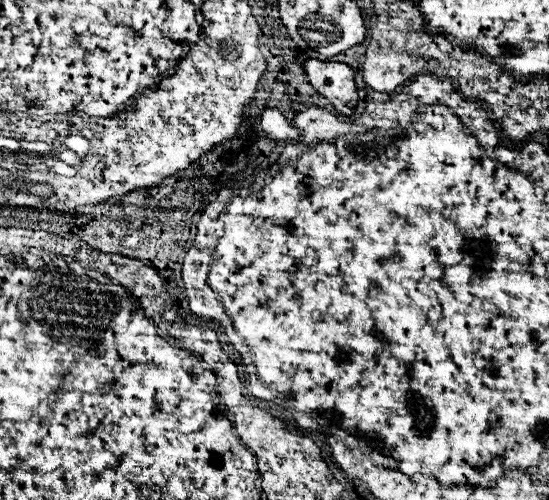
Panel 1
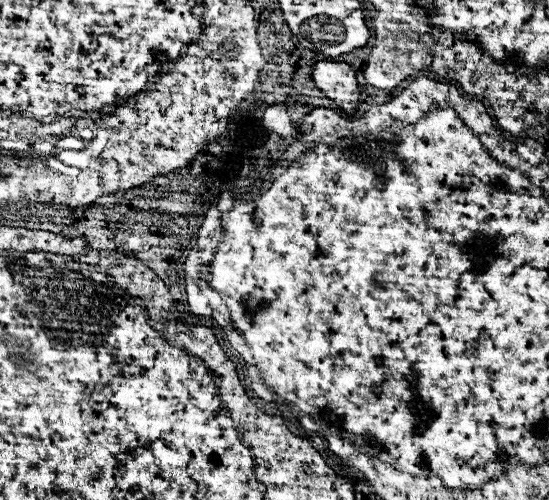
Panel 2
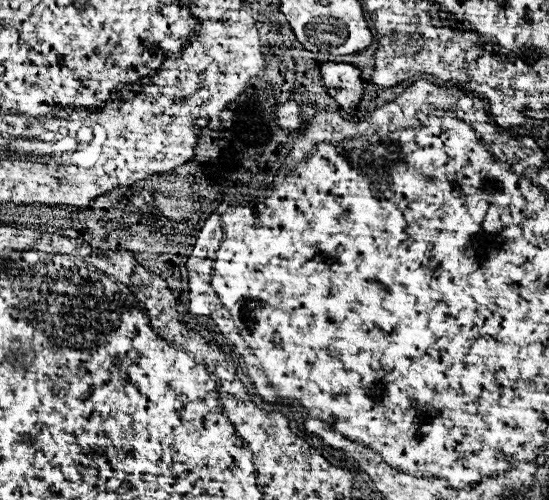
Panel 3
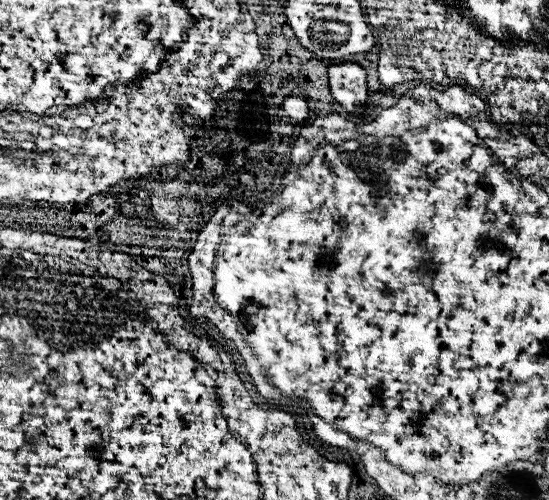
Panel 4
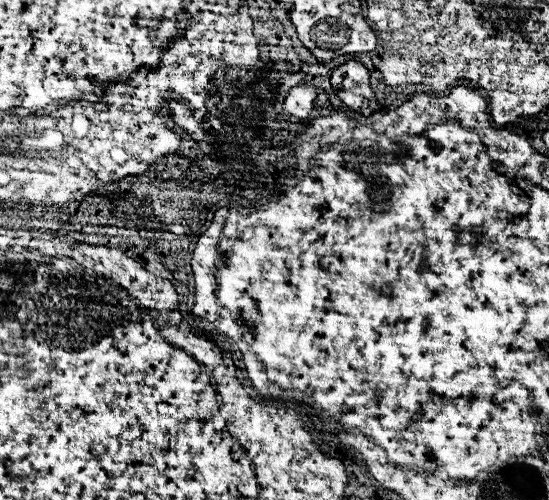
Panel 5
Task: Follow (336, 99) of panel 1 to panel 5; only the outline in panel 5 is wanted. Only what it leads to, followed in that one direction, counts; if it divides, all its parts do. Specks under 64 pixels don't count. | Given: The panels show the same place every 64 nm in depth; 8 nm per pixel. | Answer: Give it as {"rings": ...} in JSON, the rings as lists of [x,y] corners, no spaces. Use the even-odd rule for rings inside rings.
{"rings":[[[350,60],[332,72],[332,88],[340,100],[354,112],[370,116],[378,110],[376,96],[370,86],[370,72],[362,62]]]}

